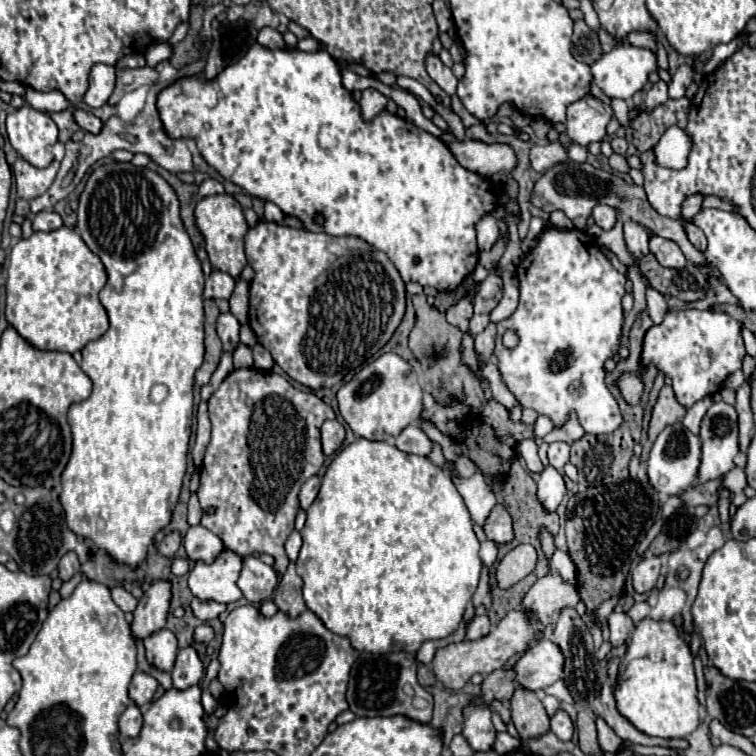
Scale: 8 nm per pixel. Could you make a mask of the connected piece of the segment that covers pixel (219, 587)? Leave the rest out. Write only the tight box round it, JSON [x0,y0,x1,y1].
[188,551,242,603]

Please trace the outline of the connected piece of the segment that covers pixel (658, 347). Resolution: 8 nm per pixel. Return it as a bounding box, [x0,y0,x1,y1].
[642,309,744,409]

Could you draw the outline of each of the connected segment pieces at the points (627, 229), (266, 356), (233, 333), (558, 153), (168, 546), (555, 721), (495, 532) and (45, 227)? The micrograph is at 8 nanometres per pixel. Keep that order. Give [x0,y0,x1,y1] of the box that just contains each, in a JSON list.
[[624,219,650,259],[252,345,274,371],[218,313,240,353],[530,141,568,173],[158,533,182,557],[552,709,574,741],[484,505,512,543],[32,211,62,233]]

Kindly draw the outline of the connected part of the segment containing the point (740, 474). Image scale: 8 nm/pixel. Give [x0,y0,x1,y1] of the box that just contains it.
[722,467,747,507]

